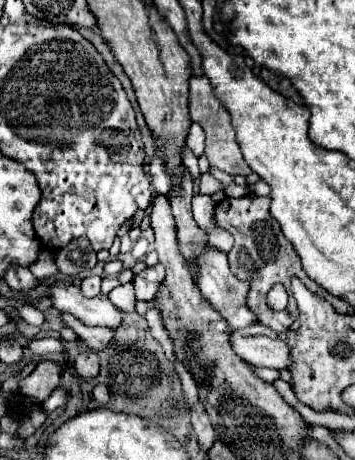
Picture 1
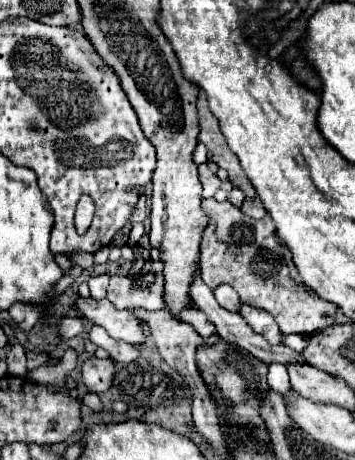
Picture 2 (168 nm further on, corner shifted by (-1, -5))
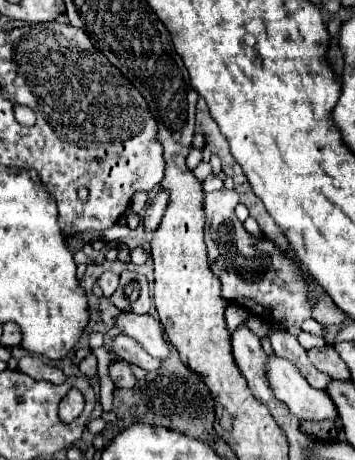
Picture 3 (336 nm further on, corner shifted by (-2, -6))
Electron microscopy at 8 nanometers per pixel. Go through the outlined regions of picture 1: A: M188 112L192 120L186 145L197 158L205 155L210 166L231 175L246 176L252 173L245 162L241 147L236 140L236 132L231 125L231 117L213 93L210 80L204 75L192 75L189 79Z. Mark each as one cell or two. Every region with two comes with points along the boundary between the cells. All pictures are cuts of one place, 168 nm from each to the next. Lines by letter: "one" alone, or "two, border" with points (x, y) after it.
A: two, border (192, 123), (196, 122), (204, 132), (204, 154)

